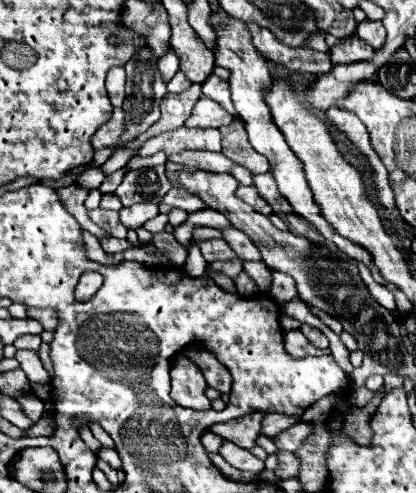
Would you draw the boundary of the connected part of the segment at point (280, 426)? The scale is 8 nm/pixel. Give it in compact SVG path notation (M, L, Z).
M267 414L261 420L261 434L263 436L275 436L275 434L283 432L285 428L289 428L293 422L297 422L297 418L281 416L281 414Z

